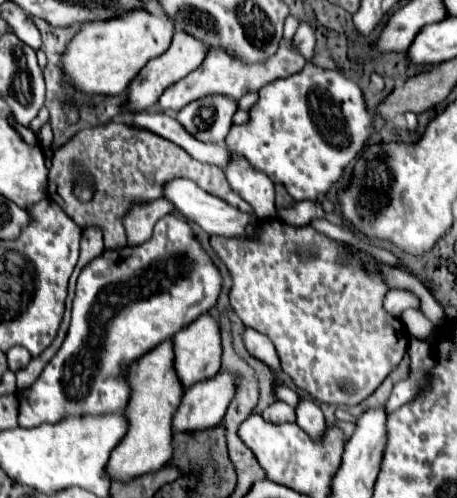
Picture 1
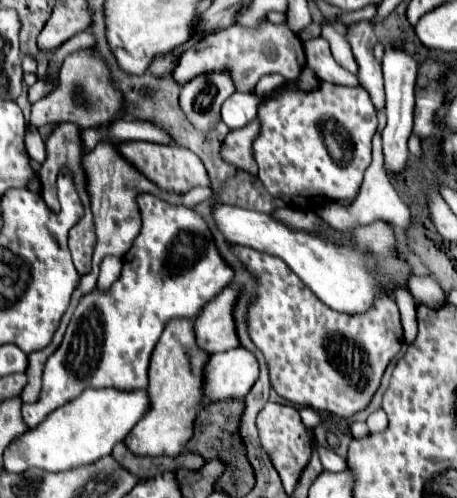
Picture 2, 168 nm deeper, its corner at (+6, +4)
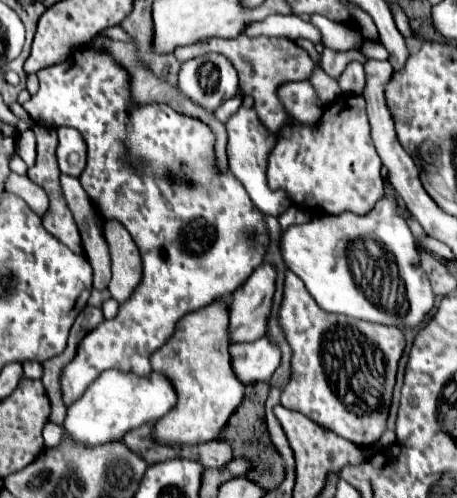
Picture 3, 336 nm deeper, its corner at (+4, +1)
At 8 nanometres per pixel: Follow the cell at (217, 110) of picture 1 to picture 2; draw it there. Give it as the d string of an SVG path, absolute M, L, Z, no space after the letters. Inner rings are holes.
M226 70L206 72L184 84L180 106L198 130L210 130L220 122L220 106L234 90L232 76Z

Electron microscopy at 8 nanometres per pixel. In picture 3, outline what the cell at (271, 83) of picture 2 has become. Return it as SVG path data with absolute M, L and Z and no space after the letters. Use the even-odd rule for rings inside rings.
M308 81L282 83L282 87L278 87L278 99L286 111L302 123L316 123L324 109Z

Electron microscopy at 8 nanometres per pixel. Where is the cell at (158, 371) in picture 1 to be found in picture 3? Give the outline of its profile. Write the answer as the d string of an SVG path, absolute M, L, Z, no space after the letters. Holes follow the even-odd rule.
M218 299L208 307L184 315L178 321L174 335L160 347L152 357L152 369L166 375L176 389L178 403L156 421L152 429L152 439L158 445L196 445L218 437L220 429L226 425L234 407L240 405L244 395L244 385L236 379L230 367L228 355L228 299Z

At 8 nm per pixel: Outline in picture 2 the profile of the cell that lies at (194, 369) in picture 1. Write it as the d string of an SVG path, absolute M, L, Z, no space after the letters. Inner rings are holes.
M228 284L212 302L206 304L200 316L196 316L196 340L200 348L204 348L208 354L226 352L230 348L240 346L234 322L234 306L238 302L240 292L240 284Z

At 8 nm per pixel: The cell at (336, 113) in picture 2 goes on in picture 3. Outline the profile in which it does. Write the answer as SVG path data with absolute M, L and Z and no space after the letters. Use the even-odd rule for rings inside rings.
M346 95L346 105L344 101L336 101L324 107L316 125L288 119L278 131L278 143L268 155L266 181L270 189L286 191L294 205L308 211L316 209L334 215L342 211L358 215L372 211L376 201L384 195L384 181L382 161L370 137L364 97Z

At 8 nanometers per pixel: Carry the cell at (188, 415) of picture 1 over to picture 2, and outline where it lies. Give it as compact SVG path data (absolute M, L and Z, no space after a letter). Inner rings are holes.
M244 346L212 354L206 368L208 368L208 380L206 380L204 404L210 404L212 400L220 400L224 396L244 398L258 380L260 372L256 356Z

